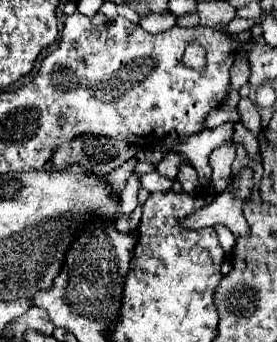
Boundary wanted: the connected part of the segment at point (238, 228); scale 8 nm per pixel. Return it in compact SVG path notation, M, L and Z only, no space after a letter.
M251 169L241 171L241 175L235 177L229 189L219 193L209 207L201 207L199 211L185 217L181 227L201 229L201 227L213 227L217 223L223 223L225 227L231 229L233 235L249 235L249 225L241 213L241 203L245 203L245 199L249 197L251 179L253 179Z

